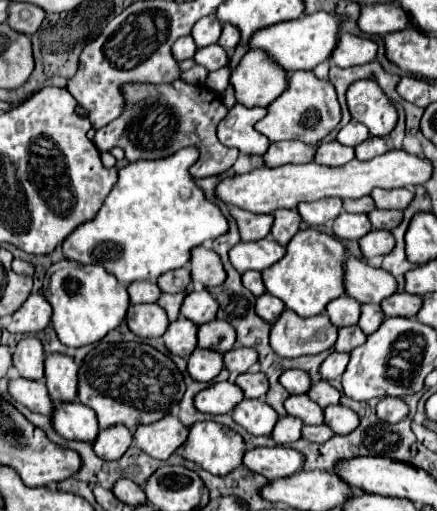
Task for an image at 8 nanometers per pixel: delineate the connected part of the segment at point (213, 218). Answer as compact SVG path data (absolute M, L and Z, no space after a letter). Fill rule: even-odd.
M182 149L164 161L136 161L118 169L118 181L108 193L104 205L96 213L94 219L78 225L62 243L62 251L66 259L78 263L104 265L122 285L130 285L132 281L146 279L156 281L162 273L184 267L190 259L190 249L212 241L218 235L228 231L228 221L220 213L218 205L208 201L204 193L194 185L188 169L196 161L196 149Z

